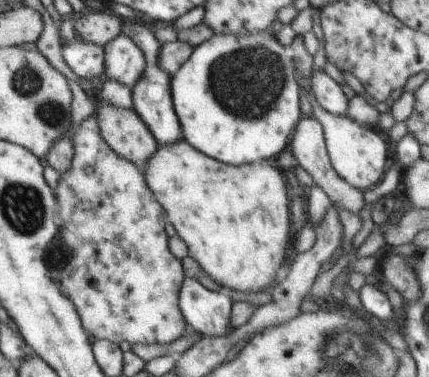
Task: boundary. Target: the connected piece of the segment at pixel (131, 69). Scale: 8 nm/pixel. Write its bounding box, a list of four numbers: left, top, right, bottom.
[105,33,145,88]

